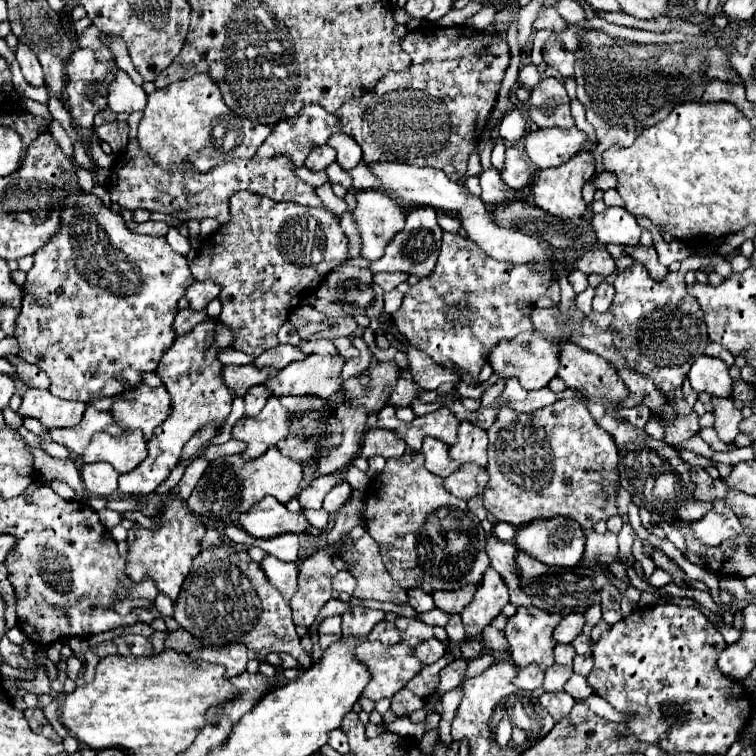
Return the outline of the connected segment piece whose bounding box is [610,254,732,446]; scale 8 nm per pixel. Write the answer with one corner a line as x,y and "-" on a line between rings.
692,254
682,261
682,268
678,272
670,272
664,282
654,282
646,268
634,262
626,270
622,270
614,282
616,296
610,306
614,318
612,318
612,328
618,330
616,336
616,348
620,348
626,356
626,364
634,368
636,372
648,376
654,380
656,388
666,396
668,404
674,404
676,410
676,420
674,422
664,422
664,444
676,446
694,434
698,434
698,414
694,412
692,406
688,406
682,398
682,382
694,364
694,360
704,354
704,348
708,344
708,332
706,332
706,322
704,322
704,312
700,310
700,304
692,300
686,292
685,275
688,271
697,271
700,268
711,268
727,278
732,274
730,262
722,258
720,254
708,254
708,256
698,256

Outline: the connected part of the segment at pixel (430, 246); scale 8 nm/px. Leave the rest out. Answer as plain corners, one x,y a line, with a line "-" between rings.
420,206
414,208
408,218
406,226
402,232
398,232
398,246
392,256
390,252
390,264
394,266
396,272
406,272
406,274
416,274
416,276
430,276
440,252
440,242
442,242
442,228
436,222
436,210
430,206

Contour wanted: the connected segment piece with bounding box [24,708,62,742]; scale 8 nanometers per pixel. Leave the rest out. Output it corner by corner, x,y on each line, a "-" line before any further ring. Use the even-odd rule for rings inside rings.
28,708
28,710
24,710
24,716
26,716
26,720
28,720
32,732
42,734
42,736
46,736
46,738
50,738
50,740
62,742
62,738
54,732
54,728
50,726
50,722
46,720
46,716
44,716
44,712
42,712
40,708

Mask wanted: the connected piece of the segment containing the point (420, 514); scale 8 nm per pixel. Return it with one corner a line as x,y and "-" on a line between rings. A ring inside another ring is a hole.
406,452
400,458
388,458
386,468
372,478
370,488
366,490
364,524
368,534
380,546
384,566
406,590
420,588
426,594
434,590
456,590
470,582
480,582
486,568
490,566
488,554
484,550
486,532
482,530
478,516
468,510
466,500
452,496
444,488
444,478
438,478
424,468
424,456
420,452

